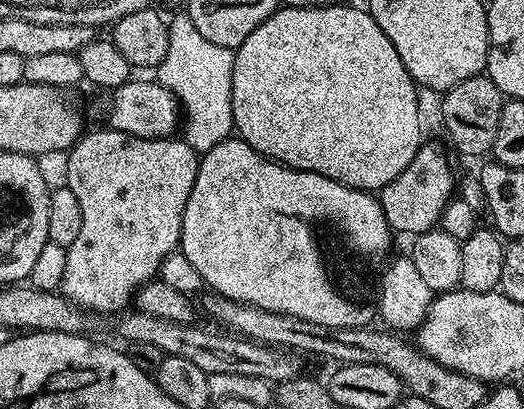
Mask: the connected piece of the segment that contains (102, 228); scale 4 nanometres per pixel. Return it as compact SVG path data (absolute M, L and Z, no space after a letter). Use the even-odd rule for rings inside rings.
M112 130L105 132L86 131L81 139L69 149L65 160L64 183L75 194L83 213L83 226L79 230L75 242L66 249L66 270L63 272L60 291L79 308L85 309L90 314L102 314L101 312L117 312L121 314L130 307L137 289L144 286L146 282L154 279L160 273L161 263L178 251L181 242L181 231L183 230L183 210L187 206L187 198L191 198L191 186L195 186L195 174L199 163L198 153L183 138L139 138L131 134L123 134Z

